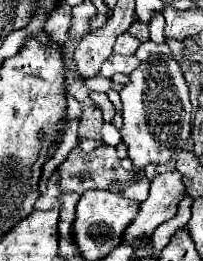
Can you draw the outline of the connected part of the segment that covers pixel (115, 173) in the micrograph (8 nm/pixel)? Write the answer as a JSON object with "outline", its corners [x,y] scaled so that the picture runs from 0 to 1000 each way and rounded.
{"outline":[[[493,559],[453,582],[355,567],[335,605],[286,636],[305,736],[384,736],[443,720],[552,728],[552,697],[640,697],[660,667],[611,651],[552,559]]]}

